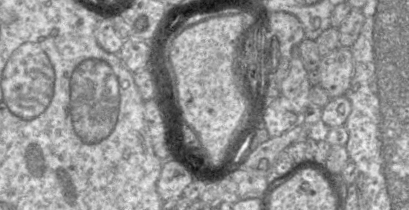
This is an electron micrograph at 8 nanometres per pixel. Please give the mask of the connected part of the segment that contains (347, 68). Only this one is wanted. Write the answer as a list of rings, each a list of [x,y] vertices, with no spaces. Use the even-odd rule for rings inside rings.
[[[338,47],[321,58],[318,69],[320,86],[328,96],[345,96],[354,73],[353,56],[350,48]]]

